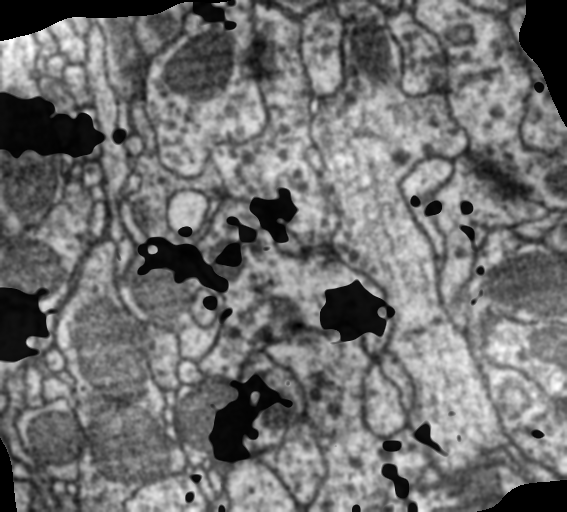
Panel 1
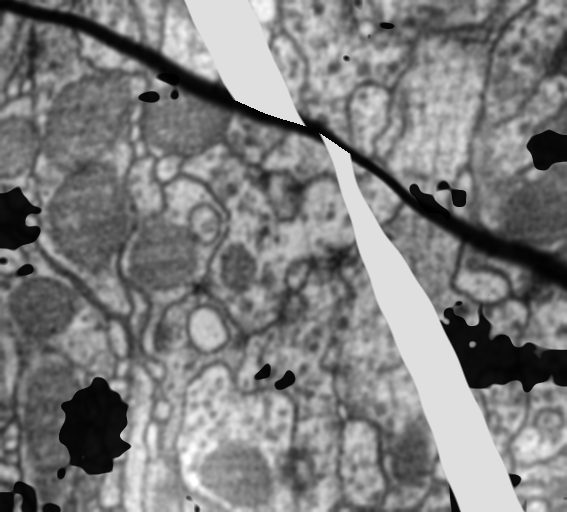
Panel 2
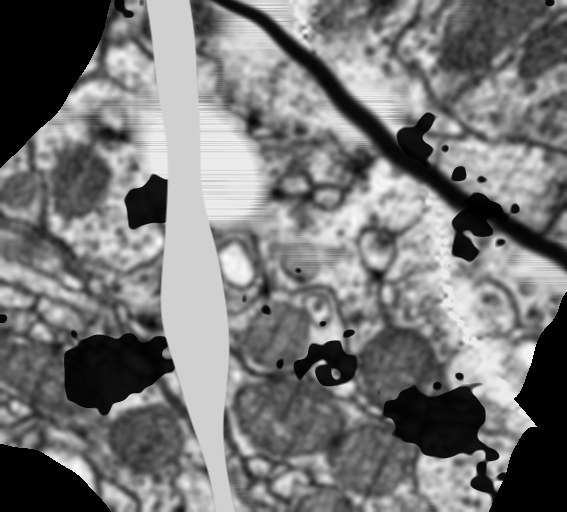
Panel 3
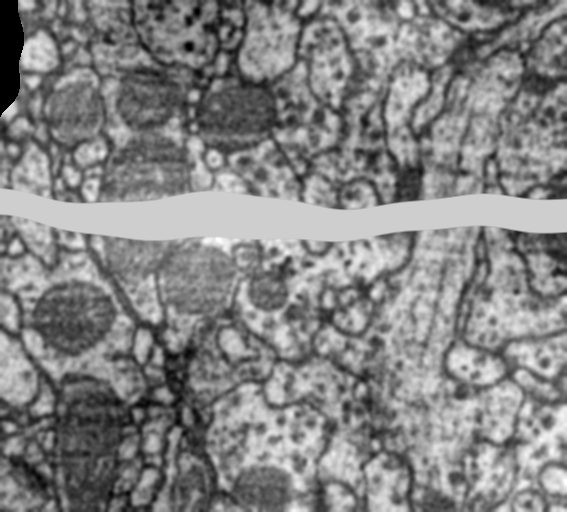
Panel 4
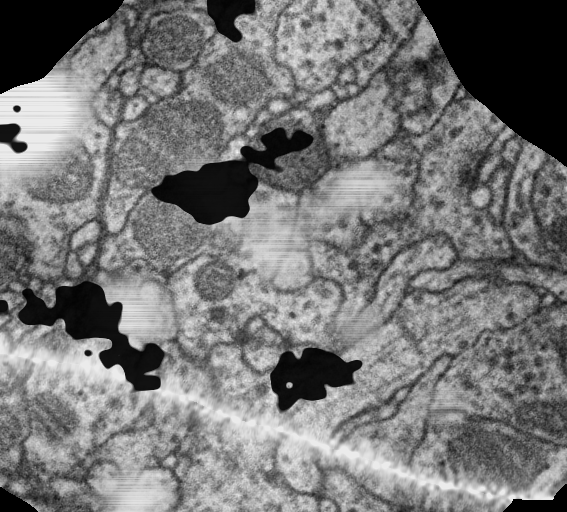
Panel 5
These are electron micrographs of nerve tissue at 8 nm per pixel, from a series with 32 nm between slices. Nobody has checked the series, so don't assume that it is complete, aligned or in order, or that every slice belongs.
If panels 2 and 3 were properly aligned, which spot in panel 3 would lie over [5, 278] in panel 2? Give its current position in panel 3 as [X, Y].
[166, 480]

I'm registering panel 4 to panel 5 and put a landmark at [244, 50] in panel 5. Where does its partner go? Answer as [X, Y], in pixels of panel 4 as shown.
[132, 73]

